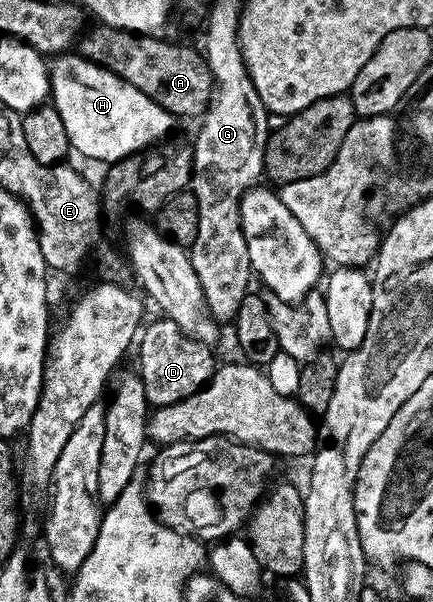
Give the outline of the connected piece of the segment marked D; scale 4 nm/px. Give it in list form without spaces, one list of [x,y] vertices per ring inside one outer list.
[[[165,318],[157,319],[152,321],[151,324],[149,321],[141,329],[140,335],[137,337],[136,352],[138,348],[138,368],[136,368],[136,372],[137,375],[142,377],[147,405],[154,408],[163,408],[169,404],[180,402],[184,398],[188,398],[200,391],[213,378],[216,359],[214,360],[213,354],[210,353],[213,352],[211,345],[201,344],[199,340],[194,340],[191,336],[186,336],[180,330],[180,326],[176,326],[171,320]]]

